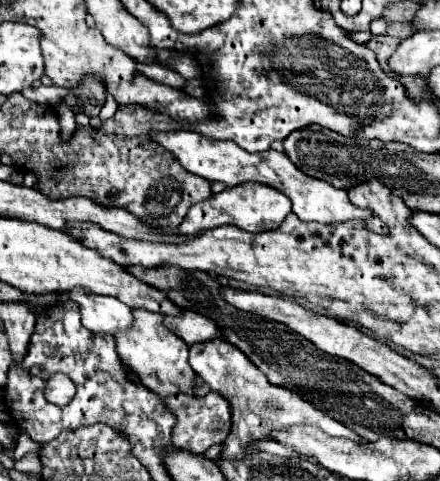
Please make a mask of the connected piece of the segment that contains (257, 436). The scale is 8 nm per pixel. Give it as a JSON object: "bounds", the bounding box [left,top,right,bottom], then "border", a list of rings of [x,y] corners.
{"bounds":[190,339,364,461],"border":[[[214,339],[214,341],[204,341],[198,345],[190,345],[190,367],[194,373],[204,379],[212,391],[222,393],[230,405],[232,405],[232,437],[228,437],[222,443],[222,453],[218,459],[226,461],[238,461],[244,459],[246,455],[252,455],[256,451],[254,443],[256,441],[266,441],[272,439],[270,433],[276,431],[278,427],[292,427],[292,425],[314,425],[318,429],[324,429],[328,435],[336,437],[346,437],[356,443],[364,443],[354,431],[346,429],[342,423],[334,421],[320,409],[312,407],[308,401],[298,397],[294,391],[286,387],[272,385],[260,369],[256,369],[250,359],[238,351],[234,345],[230,345],[224,339]]]}

